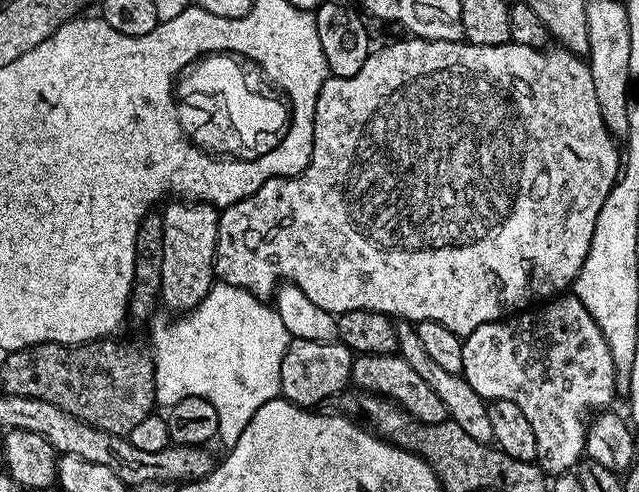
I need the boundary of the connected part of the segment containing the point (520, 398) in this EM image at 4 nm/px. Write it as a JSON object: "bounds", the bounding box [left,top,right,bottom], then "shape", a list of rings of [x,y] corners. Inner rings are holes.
{"bounds":[463,292,618,476],"shape":[[[572,292],[553,296],[535,308],[474,328],[474,332],[463,339],[463,343],[463,375],[470,388],[489,399],[505,398],[518,404],[522,416],[526,416],[530,428],[534,428],[534,440],[538,442],[536,465],[549,476],[569,473],[585,457],[584,441],[588,435],[586,423],[590,418],[588,410],[600,412],[611,407],[608,405],[618,385],[616,365],[610,356],[606,336],[602,336],[598,324],[594,324],[594,316],[586,312],[582,300],[578,300]]]}

